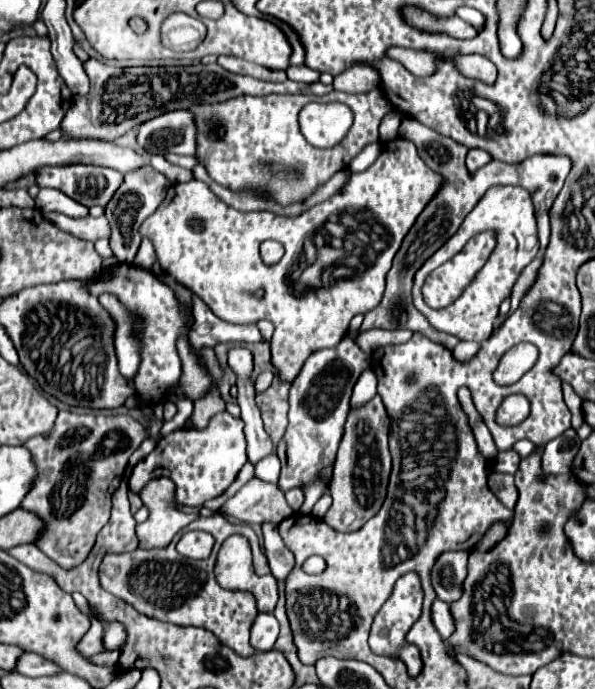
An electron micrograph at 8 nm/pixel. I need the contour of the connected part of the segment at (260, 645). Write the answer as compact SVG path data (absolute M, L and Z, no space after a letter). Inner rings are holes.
M259 613L251 627L251 645L255 651L271 651L279 635L279 623L271 613Z

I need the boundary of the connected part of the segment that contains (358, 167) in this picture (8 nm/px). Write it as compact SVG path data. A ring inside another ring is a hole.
M375 141L375 143L369 143L353 161L351 161L351 165L349 165L349 169L351 171L365 171L365 169L369 169L371 165L373 165L373 161L379 157L379 153L381 153L381 143L379 141Z

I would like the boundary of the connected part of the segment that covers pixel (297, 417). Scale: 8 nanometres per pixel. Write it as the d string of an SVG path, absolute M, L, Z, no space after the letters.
M346 334L339 345L315 351L291 383L289 425L277 445L277 455L281 459L279 489L285 493L297 485L305 485L305 501L299 509L303 515L311 515L315 501L327 493L327 485L315 481L315 477L321 467L335 461L337 447L343 437L345 417L349 413L349 399L355 381L365 367L369 367L369 355L351 343L351 337Z

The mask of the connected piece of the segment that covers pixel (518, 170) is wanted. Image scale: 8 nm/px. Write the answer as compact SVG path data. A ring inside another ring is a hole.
M405 119L401 123L399 137L405 137L417 145L419 157L427 163L427 167L431 167L435 173L443 175L443 185L437 191L437 197L433 197L433 201L429 201L429 205L417 217L415 225L405 235L403 245L393 259L393 267L387 273L385 295L375 309L365 313L365 321L361 325L361 331L371 329L371 327L383 327L383 329L405 327L405 329L419 331L419 333L427 335L427 333L431 333L431 325L429 325L429 321L425 321L425 317L421 317L421 313L417 313L417 309L411 303L411 285L413 285L415 271L459 229L459 225L463 223L467 213L477 205L477 201L493 185L517 185L517 187L523 187L529 191L533 205L535 205L540 243L539 253L543 254L550 240L549 209L563 187L563 181L571 169L571 161L569 161L569 157L563 157L563 155L533 155L533 157L529 157L517 165L509 165L509 163L501 163L501 161L489 161L487 165L483 165L475 173L469 173L465 167L467 149L463 149L461 143L455 143L453 139L447 139L447 137L435 133L433 129L421 125L419 121Z

